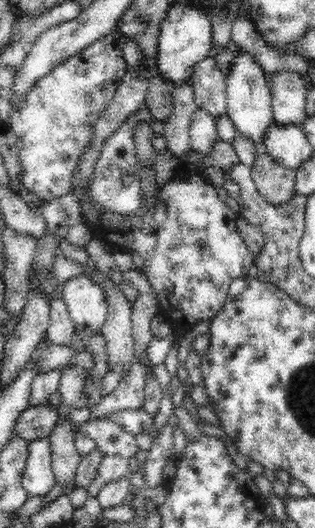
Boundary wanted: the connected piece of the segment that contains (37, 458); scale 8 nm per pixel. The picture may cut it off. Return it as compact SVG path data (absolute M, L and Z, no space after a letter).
M48 438L29 441L29 456L22 478L28 496L45 496L53 488L56 481Z

